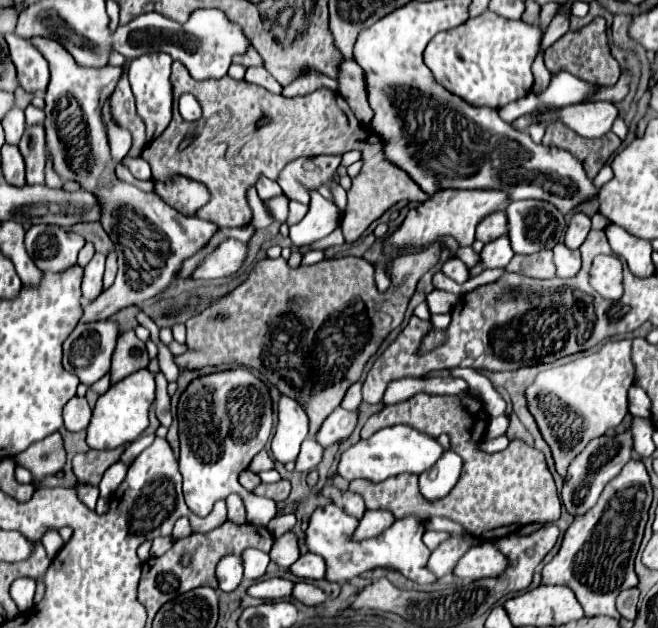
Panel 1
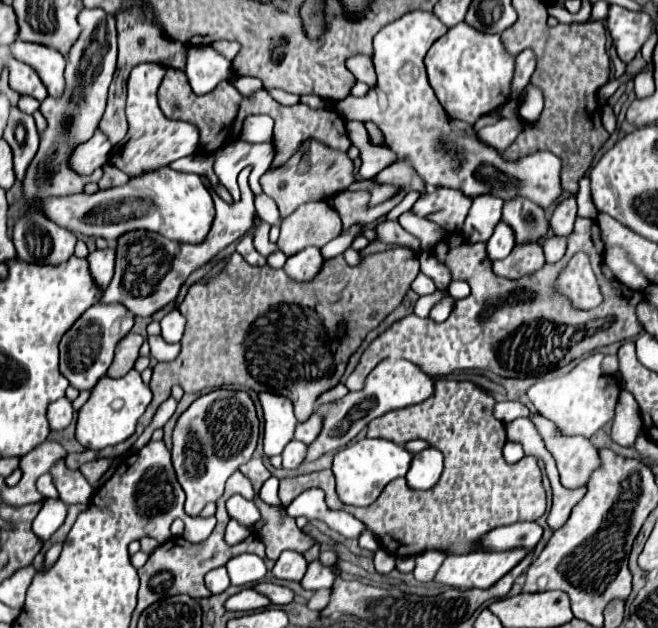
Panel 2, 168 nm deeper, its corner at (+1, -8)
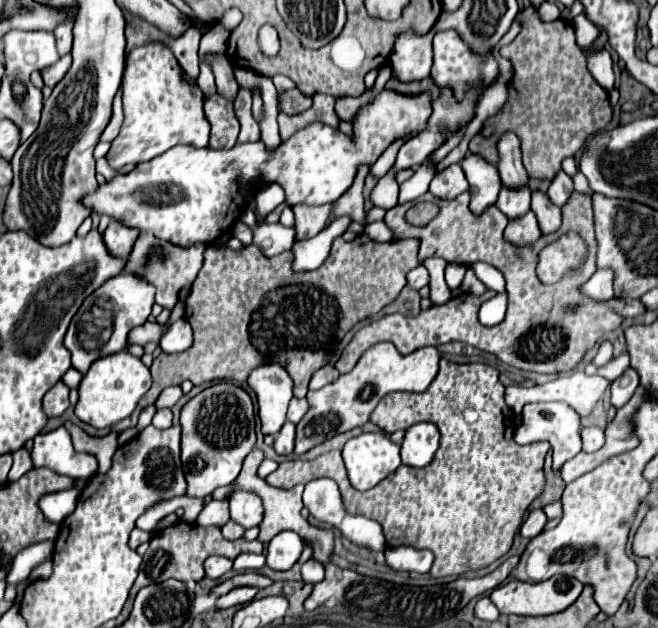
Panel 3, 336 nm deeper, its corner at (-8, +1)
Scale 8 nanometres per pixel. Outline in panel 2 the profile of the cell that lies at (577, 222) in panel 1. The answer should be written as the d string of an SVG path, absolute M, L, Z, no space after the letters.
M575 197L563 199L555 207L555 211L551 215L551 229L553 229L553 233L559 235L559 237L571 235L573 225L575 225L575 219L577 219L577 203L575 203Z

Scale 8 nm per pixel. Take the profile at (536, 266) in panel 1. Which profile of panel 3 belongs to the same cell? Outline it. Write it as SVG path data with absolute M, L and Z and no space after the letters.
M534 212L524 214L524 218L516 218L516 222L510 220L504 236L506 240L516 244L534 244L540 238L540 228L538 228Z

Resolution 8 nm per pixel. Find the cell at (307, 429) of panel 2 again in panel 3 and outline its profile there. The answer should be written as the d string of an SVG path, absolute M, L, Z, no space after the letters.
M292 398L292 400L290 400L290 404L288 404L286 418L288 418L290 422L294 422L294 424L296 424L296 422L298 422L298 418L302 418L306 410L308 410L308 402L306 402L306 398L302 398L302 400Z

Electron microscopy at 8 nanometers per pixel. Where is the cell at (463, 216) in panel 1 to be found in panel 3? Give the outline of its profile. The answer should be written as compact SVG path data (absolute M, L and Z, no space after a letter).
M450 164L442 172L438 172L430 182L430 192L438 198L456 198L466 190L468 190L468 182L460 164Z

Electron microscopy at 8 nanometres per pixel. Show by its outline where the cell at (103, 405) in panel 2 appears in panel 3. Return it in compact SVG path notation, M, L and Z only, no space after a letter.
M128 350L110 354L108 358L98 358L78 386L78 404L74 412L82 422L92 424L94 428L112 426L132 414L138 400L148 392L150 384L150 370L140 362L140 358L132 356Z

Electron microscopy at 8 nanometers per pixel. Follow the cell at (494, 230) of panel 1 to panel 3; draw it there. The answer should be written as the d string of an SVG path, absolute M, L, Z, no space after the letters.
M466 154L460 166L470 184L470 196L472 196L470 210L474 214L480 214L498 200L498 192L502 186L498 170L496 166L488 164L482 156L476 154Z

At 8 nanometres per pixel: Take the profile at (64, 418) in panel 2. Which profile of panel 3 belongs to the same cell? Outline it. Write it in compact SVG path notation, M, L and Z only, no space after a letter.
M56 382L56 386L52 386L52 390L48 390L48 394L44 394L42 404L44 404L44 414L48 418L60 416L70 406L68 404L68 386L64 382Z

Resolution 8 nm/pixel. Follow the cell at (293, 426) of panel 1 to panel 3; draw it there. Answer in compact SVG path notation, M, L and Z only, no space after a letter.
M268 362L258 366L248 374L246 384L254 390L258 398L258 416L264 434L278 434L280 426L286 422L286 408L292 400L292 378L288 372L276 364Z

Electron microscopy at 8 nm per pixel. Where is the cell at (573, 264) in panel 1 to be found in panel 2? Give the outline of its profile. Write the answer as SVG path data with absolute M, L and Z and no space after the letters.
M547 237L543 239L543 251L545 251L545 259L547 263L557 263L563 259L565 255L565 245L567 241L563 237Z

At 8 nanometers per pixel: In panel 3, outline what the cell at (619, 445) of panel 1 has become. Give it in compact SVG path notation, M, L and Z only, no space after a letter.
M532 402L522 408L522 424L515 430L513 438L518 444L532 444L538 440L546 440L554 448L554 462L566 462L572 456L576 456L582 448L580 416L564 402Z

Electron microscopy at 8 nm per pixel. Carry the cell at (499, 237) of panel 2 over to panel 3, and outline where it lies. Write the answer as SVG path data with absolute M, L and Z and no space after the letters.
M502 186L496 206L508 216L508 218L518 218L530 210L530 188L524 186L524 190L508 190Z

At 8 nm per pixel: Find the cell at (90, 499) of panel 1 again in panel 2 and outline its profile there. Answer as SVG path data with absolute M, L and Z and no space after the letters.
M59 461L51 469L51 475L59 491L59 499L65 505L89 505L91 503L91 495L95 493L95 489L89 485L89 481L83 477L81 471L71 471L65 467L63 461Z

